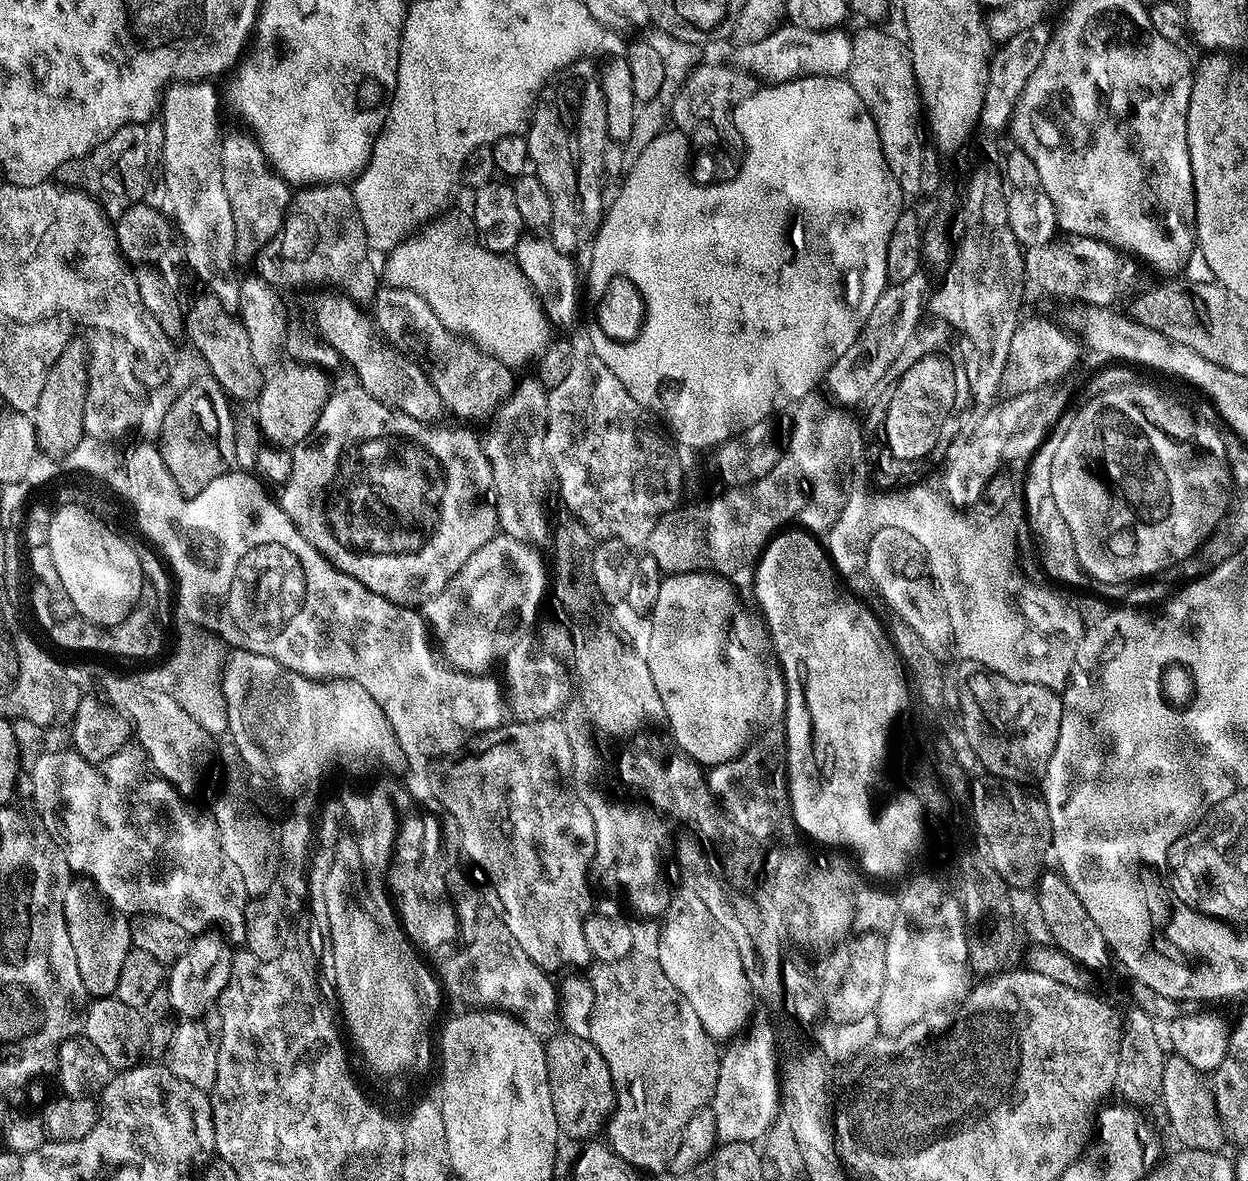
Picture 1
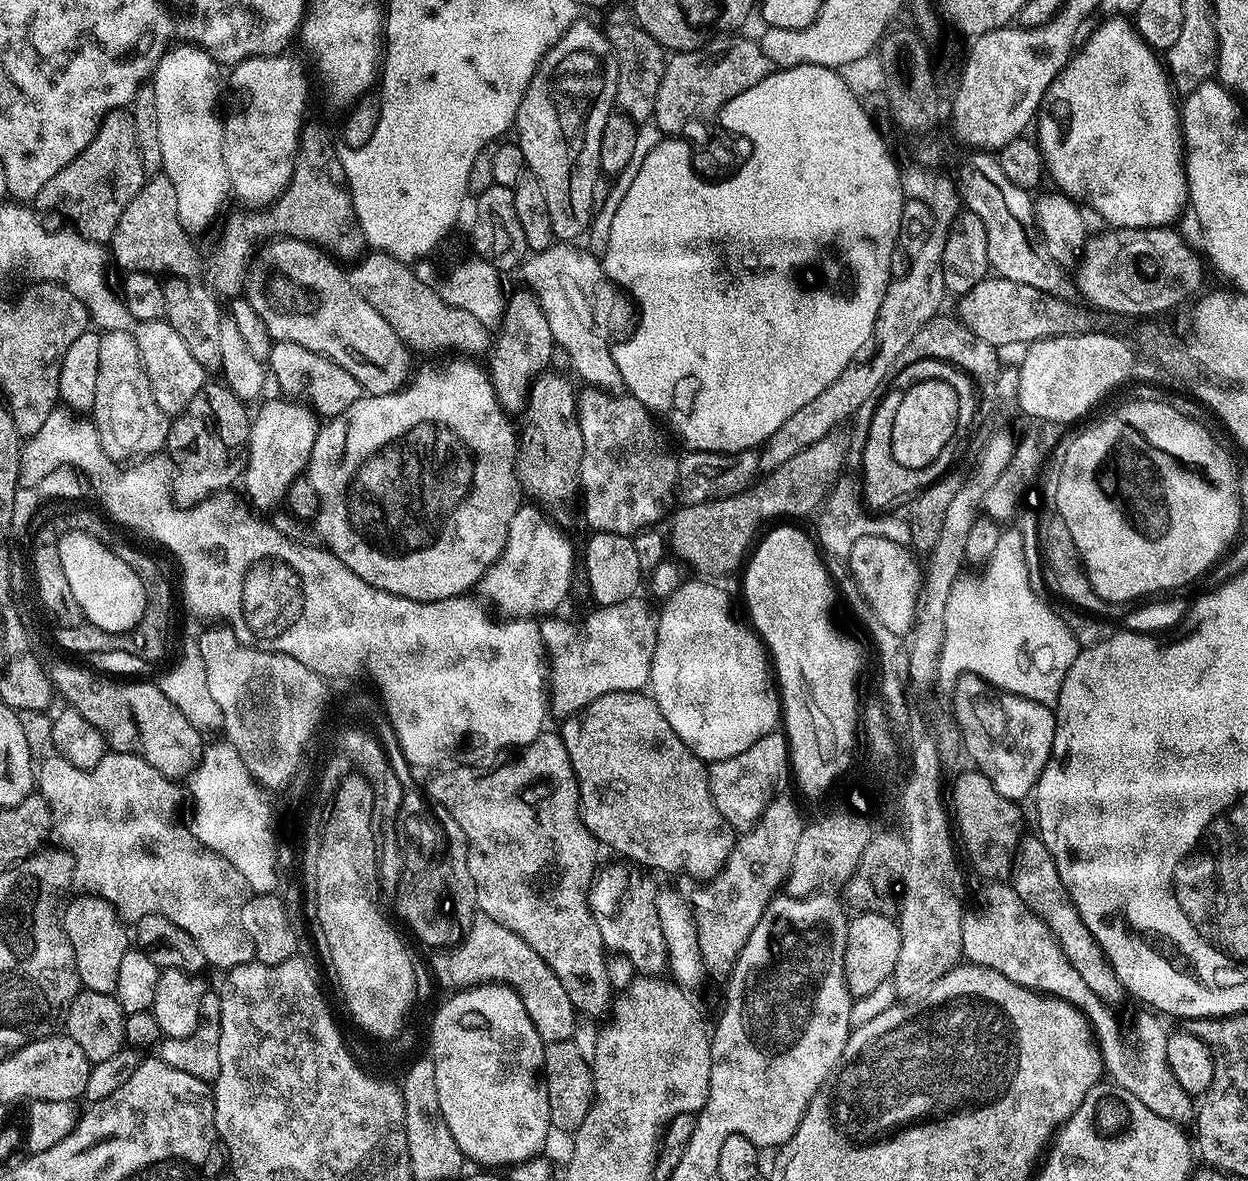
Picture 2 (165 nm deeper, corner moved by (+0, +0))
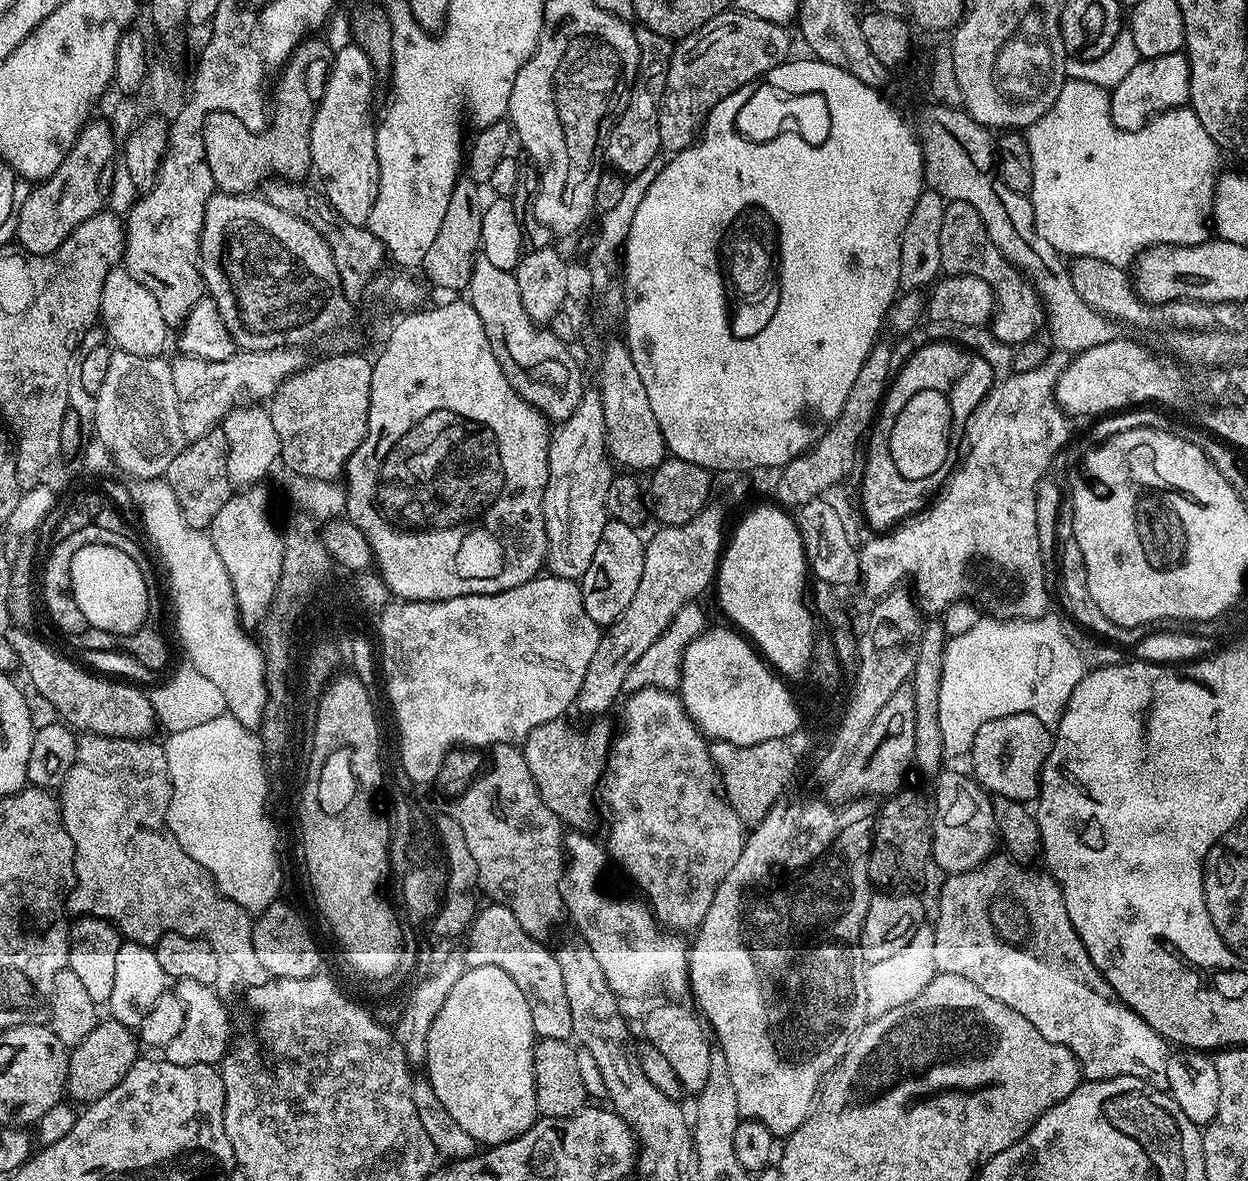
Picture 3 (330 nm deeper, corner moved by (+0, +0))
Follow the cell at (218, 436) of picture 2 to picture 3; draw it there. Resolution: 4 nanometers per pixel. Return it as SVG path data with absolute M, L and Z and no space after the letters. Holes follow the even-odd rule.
M222 430L207 432L202 438L185 443L184 449L170 462L166 479L178 498L180 513L191 528L207 530L212 527L218 510L234 495L234 485L226 470L228 443Z

